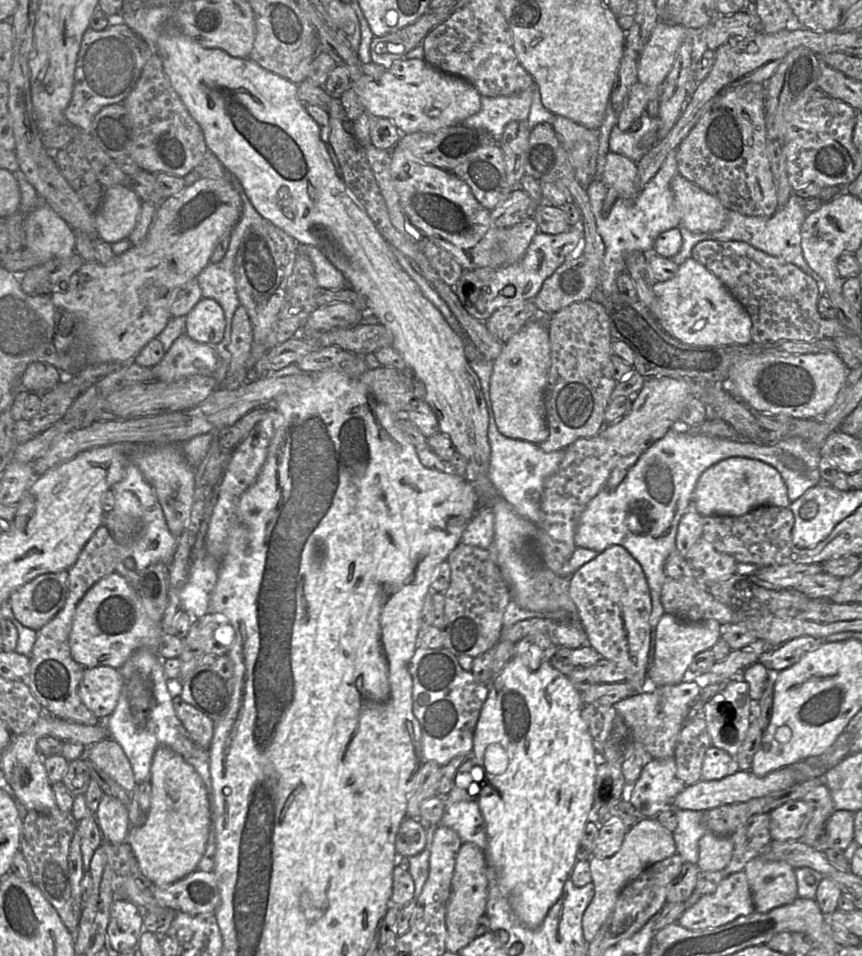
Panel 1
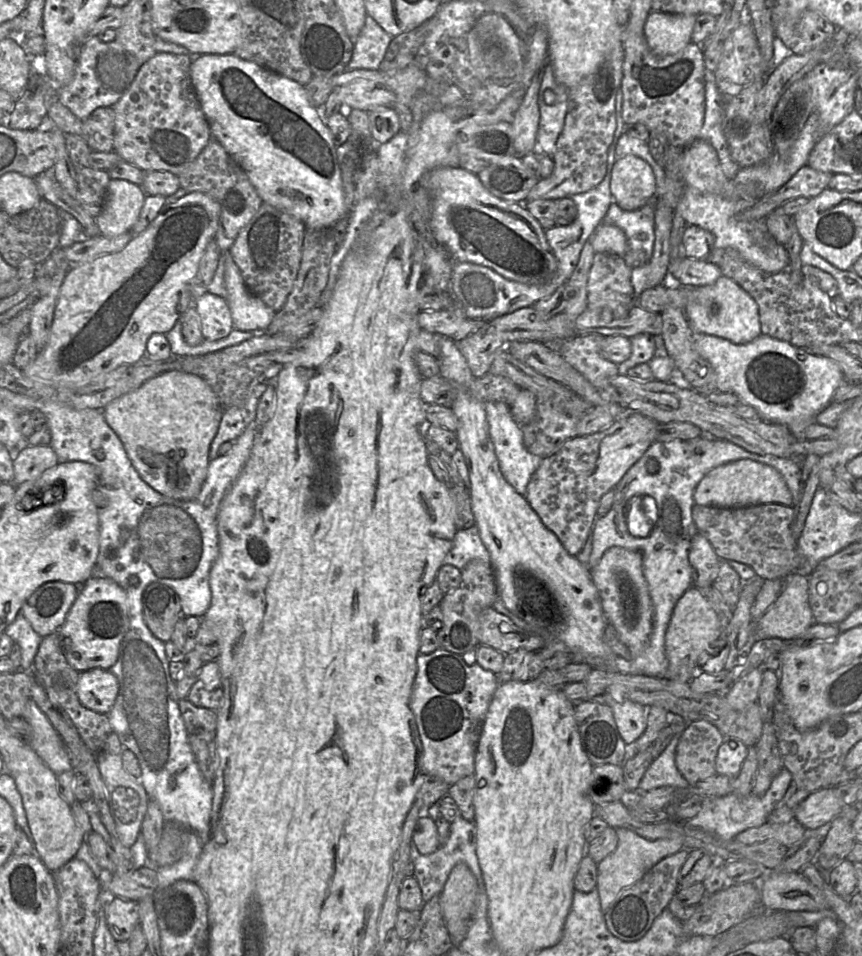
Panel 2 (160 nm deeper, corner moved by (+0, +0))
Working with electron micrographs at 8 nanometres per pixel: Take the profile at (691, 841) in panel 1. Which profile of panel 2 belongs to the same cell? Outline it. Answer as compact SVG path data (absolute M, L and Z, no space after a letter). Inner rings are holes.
M784 767L781 772L772 779L769 789L763 796L755 796L753 794L740 796L730 793L723 797L704 797L698 814L688 819L685 823L680 824L688 824L693 827L702 828L706 831L715 833L725 840L734 839L737 834L749 828L759 827L767 823L769 814L776 804L784 797L791 781L792 774Z

